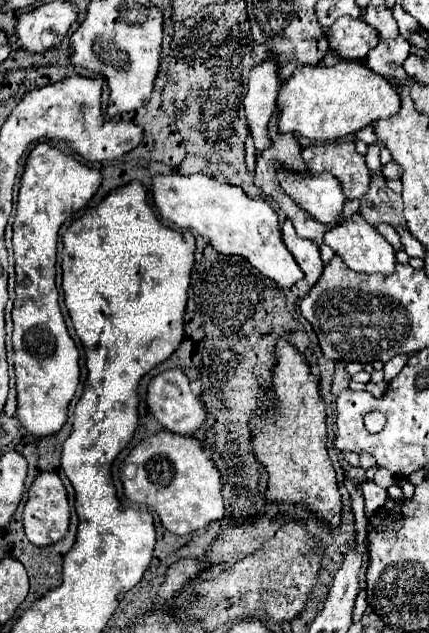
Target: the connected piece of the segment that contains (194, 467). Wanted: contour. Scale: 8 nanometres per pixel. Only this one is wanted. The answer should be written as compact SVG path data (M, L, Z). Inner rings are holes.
M161 430L141 440L125 458L125 464L137 466L135 478L123 478L125 496L133 504L155 508L163 528L169 532L183 536L223 518L225 506L221 496L221 472L211 460L211 450L201 440Z

